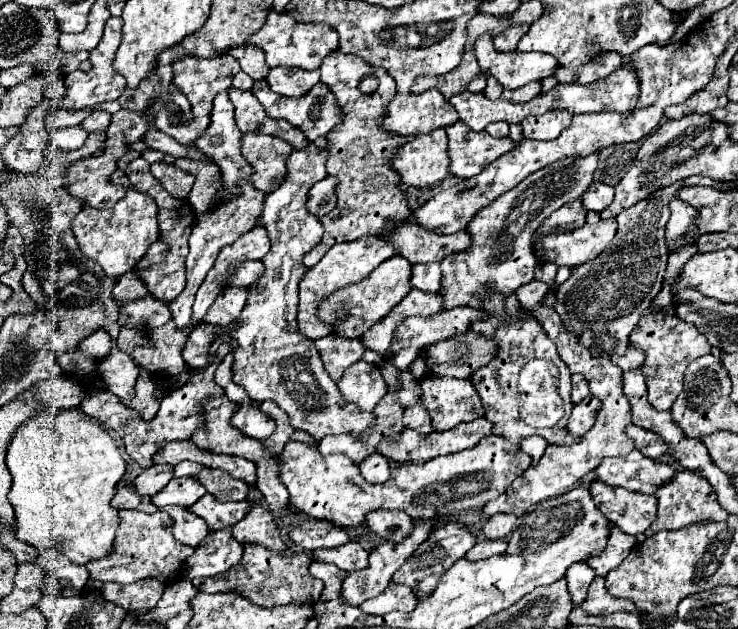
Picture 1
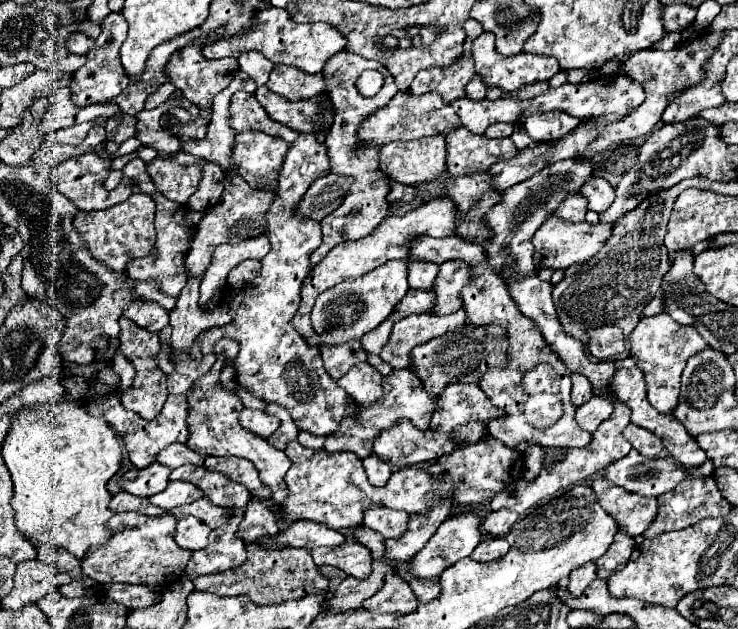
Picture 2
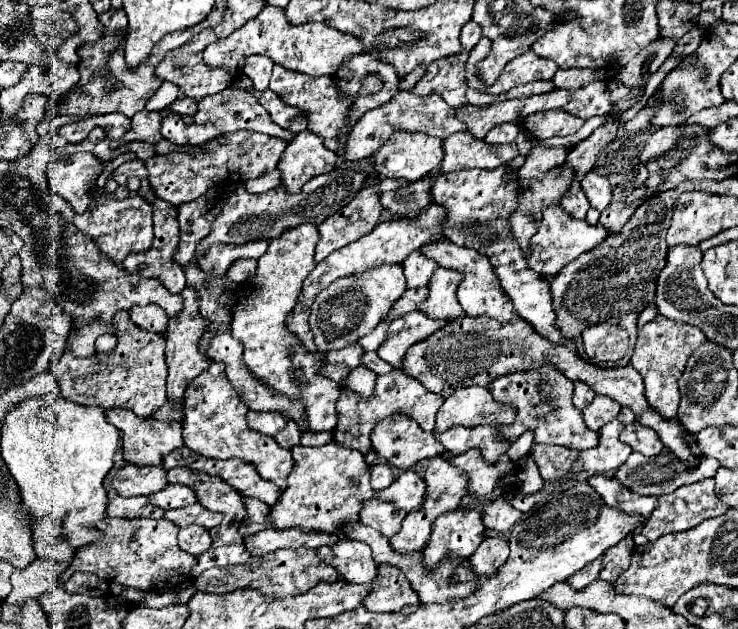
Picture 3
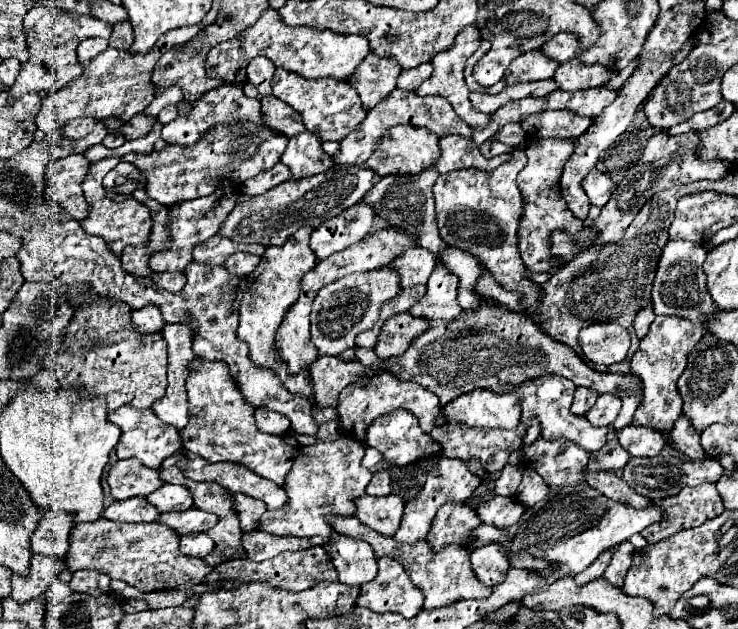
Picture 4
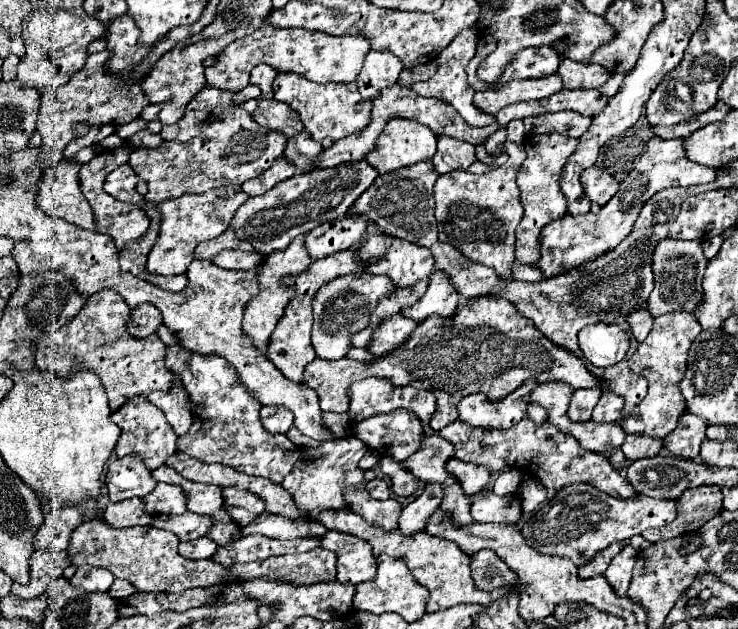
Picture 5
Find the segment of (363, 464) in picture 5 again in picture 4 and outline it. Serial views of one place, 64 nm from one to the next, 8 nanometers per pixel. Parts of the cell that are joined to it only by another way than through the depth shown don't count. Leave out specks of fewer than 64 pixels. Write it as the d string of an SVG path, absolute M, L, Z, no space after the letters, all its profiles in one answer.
M366 447L365 455L362 459L362 465L368 469L372 468L383 458L382 453L375 448Z

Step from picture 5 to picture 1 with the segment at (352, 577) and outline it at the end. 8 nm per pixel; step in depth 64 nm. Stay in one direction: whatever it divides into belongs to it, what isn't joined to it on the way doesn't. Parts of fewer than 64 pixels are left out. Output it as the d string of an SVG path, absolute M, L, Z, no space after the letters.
M348 542L348 544L338 546L338 548L314 552L314 560L336 564L342 570L352 572L352 570L366 568L366 564L368 564L368 552L358 542Z

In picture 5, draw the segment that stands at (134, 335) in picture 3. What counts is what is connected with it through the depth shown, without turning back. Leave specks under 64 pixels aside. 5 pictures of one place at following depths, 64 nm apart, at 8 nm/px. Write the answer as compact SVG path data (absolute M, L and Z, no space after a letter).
M102 290L90 296L72 322L46 334L36 344L36 366L42 370L54 370L62 378L68 378L82 368L94 372L102 380L112 412L136 396L148 398L148 394L156 390L168 392L172 386L172 374L164 366L166 344L156 333L146 338L129 336L126 321L130 311L116 292Z

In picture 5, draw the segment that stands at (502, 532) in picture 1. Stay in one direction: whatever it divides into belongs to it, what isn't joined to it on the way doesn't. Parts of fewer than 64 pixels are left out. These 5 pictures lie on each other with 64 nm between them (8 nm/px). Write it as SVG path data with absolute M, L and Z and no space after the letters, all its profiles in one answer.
M488 494L488 496L476 498L472 504L472 518L476 522L516 524L520 516L522 516L522 506L518 496Z

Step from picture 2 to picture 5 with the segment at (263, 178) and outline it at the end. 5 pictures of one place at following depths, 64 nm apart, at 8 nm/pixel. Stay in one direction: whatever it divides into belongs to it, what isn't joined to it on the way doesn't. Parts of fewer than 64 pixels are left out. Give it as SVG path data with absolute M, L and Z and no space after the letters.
M230 108L230 112L224 112L220 120L214 120L214 124L188 144L162 142L158 148L138 148L131 152L128 164L148 182L144 200L160 204L162 200L180 198L184 194L204 194L218 186L240 186L268 170L272 162L282 156L286 142L286 136L262 128L250 114L242 112L242 108Z

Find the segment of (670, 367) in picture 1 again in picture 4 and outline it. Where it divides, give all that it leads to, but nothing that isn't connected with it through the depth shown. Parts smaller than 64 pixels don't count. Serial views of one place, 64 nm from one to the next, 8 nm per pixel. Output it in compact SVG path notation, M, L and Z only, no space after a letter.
M656 316L656 320L650 324L650 330L646 338L640 340L638 350L630 358L630 370L642 380L644 384L644 398L638 406L632 424L638 426L652 426L656 430L670 430L678 416L682 414L682 398L676 388L678 376L682 376L686 368L686 358L690 350L702 340L706 334L706 328L702 324L694 324L690 320L682 320L676 316Z

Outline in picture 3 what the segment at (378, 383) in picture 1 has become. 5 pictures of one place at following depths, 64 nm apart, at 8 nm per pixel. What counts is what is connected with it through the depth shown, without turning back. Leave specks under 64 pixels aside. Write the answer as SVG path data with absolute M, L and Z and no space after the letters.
M358 366L354 368L346 378L344 378L344 388L350 388L352 392L356 392L360 398L368 400L374 394L374 386L376 386L376 372L372 372L366 366Z

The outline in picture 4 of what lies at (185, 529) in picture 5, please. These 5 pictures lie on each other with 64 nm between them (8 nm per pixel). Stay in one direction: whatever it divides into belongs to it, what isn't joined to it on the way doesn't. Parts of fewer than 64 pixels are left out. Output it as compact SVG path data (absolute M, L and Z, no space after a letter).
M188 508L184 512L164 512L158 518L166 526L174 528L178 534L188 534L188 532L206 532L216 526L218 516L210 512L202 512L198 508Z

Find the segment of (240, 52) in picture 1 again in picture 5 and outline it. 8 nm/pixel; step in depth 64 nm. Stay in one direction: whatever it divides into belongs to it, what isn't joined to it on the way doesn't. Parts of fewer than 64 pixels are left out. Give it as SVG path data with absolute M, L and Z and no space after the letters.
M264 62L256 64L252 68L252 72L250 72L250 84L260 86L262 98L272 98L272 82L274 82L274 78L276 78L276 70L270 68Z

